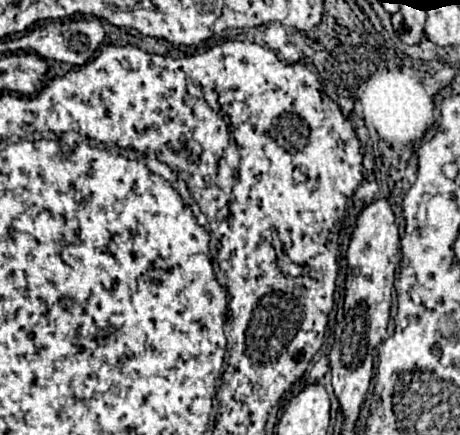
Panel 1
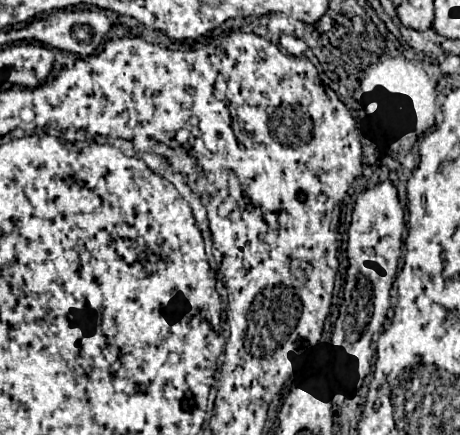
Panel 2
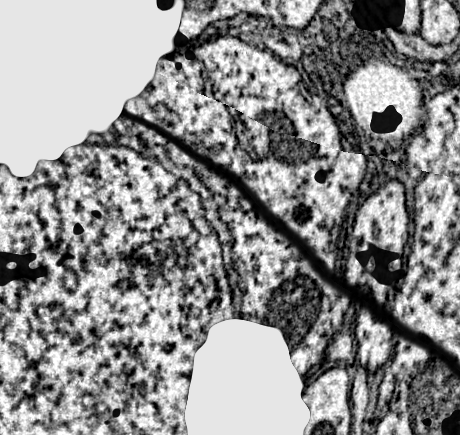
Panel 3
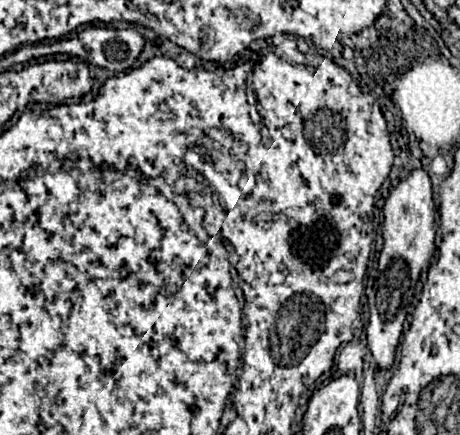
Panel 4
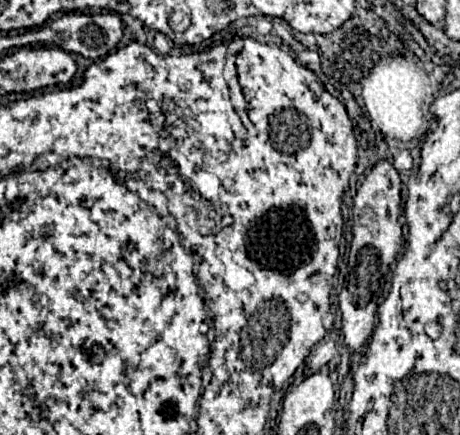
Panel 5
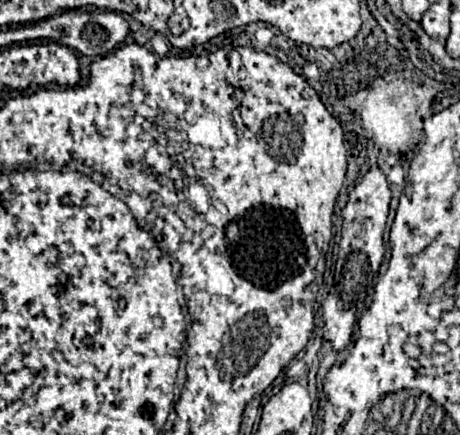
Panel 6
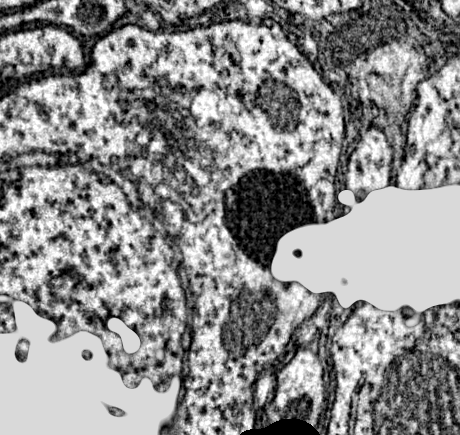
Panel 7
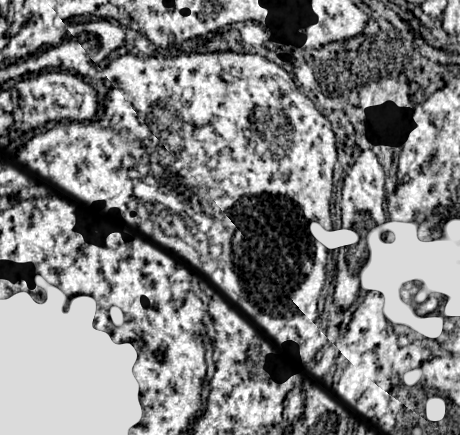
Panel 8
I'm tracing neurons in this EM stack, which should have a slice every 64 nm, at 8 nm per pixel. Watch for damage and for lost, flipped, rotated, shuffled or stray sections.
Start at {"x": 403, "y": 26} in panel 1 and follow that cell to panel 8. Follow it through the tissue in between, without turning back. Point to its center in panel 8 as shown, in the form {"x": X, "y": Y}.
{"x": 436, "y": 2}

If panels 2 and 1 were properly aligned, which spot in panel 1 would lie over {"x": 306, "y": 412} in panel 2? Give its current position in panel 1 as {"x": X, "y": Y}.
{"x": 305, "y": 422}

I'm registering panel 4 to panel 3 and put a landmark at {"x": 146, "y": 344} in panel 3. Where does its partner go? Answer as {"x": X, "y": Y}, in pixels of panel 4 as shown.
{"x": 159, "y": 343}

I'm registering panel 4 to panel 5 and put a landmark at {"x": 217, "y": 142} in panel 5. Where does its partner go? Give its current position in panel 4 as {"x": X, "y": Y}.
{"x": 240, "y": 160}

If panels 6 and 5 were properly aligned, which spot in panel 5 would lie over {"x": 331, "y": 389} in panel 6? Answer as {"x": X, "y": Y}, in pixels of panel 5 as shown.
{"x": 352, "y": 378}

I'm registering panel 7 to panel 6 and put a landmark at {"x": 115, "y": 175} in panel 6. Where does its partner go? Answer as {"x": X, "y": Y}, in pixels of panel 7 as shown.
{"x": 115, "y": 152}

